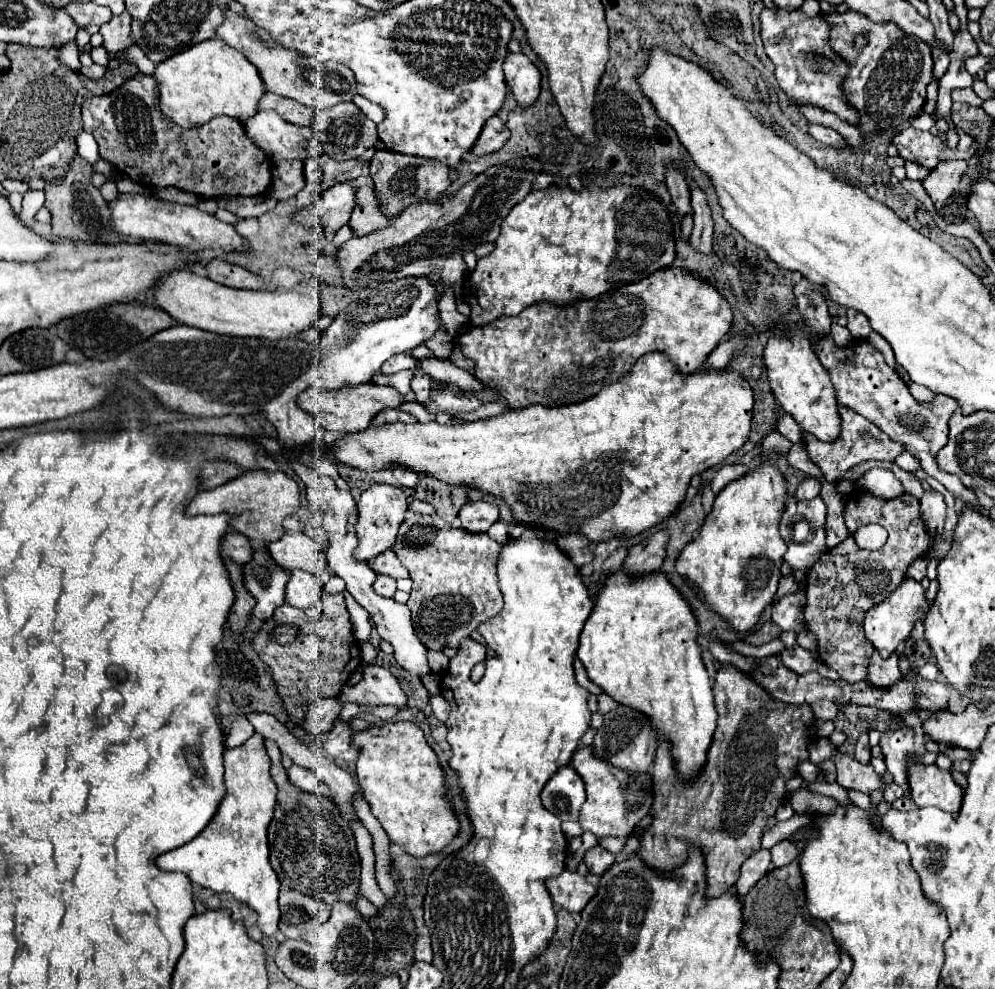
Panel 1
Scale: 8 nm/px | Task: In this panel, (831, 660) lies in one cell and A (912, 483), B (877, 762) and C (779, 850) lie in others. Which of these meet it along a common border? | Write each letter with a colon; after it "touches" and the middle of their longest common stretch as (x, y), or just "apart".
A: touches (912, 495)
B: apart
C: apart

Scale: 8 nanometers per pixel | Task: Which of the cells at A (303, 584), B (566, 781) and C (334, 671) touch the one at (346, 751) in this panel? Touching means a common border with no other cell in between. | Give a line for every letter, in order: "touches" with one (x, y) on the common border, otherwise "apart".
A: apart
B: apart
C: apart

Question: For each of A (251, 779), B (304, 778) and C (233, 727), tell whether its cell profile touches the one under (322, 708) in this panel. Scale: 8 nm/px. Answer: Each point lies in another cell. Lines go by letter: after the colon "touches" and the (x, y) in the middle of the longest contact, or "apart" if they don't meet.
A: apart
B: apart
C: apart

